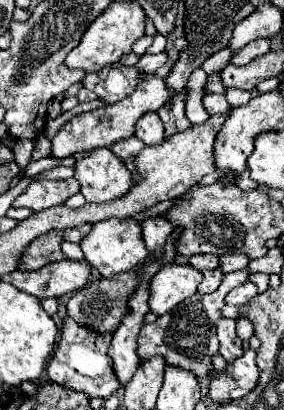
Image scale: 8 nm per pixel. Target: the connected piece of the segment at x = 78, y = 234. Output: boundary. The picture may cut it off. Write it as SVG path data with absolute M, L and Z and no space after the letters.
M80 225L80 227L76 227L76 229L64 229L64 239L66 239L66 241L72 241L72 243L80 243L80 241L88 235L90 227L92 227L92 225Z

